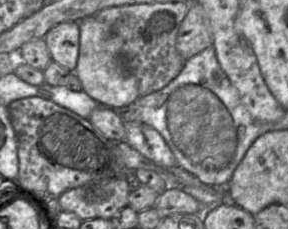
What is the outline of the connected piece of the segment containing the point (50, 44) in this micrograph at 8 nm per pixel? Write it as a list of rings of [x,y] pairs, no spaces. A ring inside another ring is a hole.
[[[76,21],[59,23],[46,33],[44,40],[52,60],[74,71],[79,57],[79,23]]]

